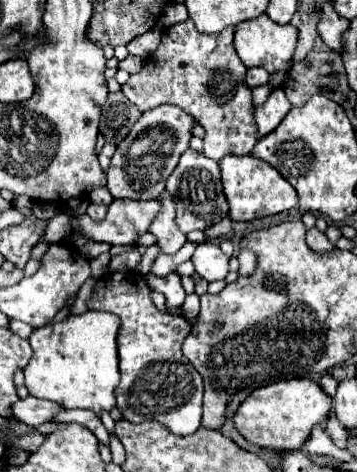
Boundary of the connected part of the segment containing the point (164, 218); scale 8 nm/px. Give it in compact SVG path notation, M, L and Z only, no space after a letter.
M163 191L159 195L161 201L161 209L157 213L157 219L153 219L153 225L149 225L149 233L153 233L157 237L157 245L161 249L161 253L175 253L179 251L187 237L177 229L175 223L175 205L173 199L169 197L167 191Z

